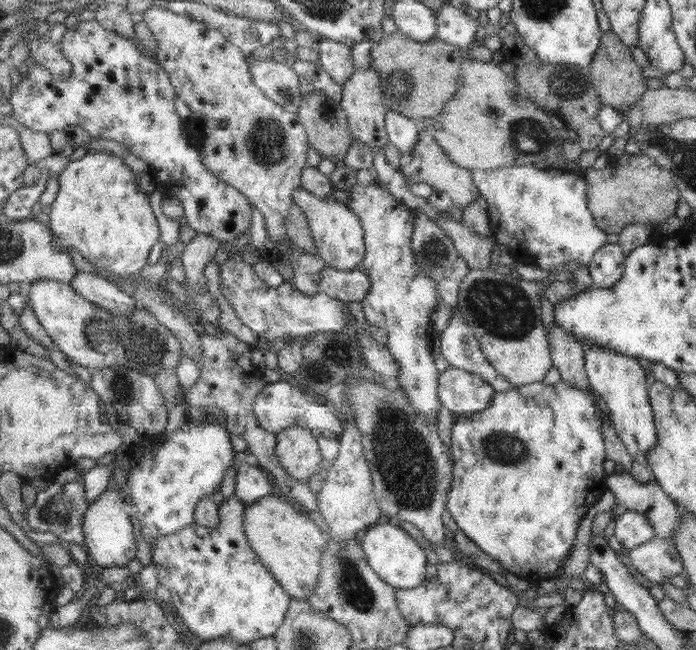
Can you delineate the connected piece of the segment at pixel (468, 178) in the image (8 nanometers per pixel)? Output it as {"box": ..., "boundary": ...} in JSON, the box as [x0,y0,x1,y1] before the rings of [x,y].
{"box":[400,130,481,209],"boundary":[[[422,130],[419,134],[419,142],[412,152],[413,156],[403,160],[400,171],[408,183],[424,182],[435,191],[445,192],[451,200],[461,209],[467,208],[471,202],[475,202],[481,197],[480,190],[473,179],[473,171],[458,166],[444,148],[440,146],[434,136],[429,132]]]}

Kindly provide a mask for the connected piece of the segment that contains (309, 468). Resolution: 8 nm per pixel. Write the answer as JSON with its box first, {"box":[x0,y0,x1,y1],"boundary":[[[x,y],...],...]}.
{"box":[276,424,324,482],"boundary":[[[294,424],[277,434],[276,453],[285,470],[301,482],[309,482],[315,474],[322,474],[324,456],[321,454],[320,442],[315,440],[313,430]]]}

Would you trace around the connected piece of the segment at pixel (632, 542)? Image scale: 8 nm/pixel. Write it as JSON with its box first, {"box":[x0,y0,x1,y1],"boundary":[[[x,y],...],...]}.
{"box":[614,511,655,549],"boundary":[[[625,511],[616,516],[614,536],[624,549],[631,549],[655,536],[648,518],[637,511]]]}

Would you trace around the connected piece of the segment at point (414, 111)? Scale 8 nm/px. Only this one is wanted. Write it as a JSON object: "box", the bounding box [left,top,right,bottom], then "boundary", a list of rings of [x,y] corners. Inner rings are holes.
{"box":[372,31,464,121],"boundary":[[[397,31],[389,34],[383,41],[374,45],[372,57],[372,66],[380,72],[382,78],[387,108],[397,112],[397,114],[403,114],[409,119],[420,121],[419,118],[433,118],[433,116],[441,114],[446,108],[447,102],[455,98],[464,85],[463,50],[460,46],[441,39],[421,42],[409,38],[401,31]]]}

